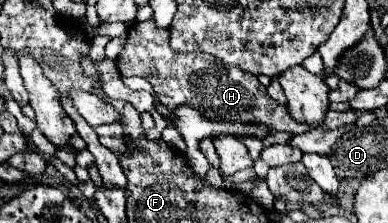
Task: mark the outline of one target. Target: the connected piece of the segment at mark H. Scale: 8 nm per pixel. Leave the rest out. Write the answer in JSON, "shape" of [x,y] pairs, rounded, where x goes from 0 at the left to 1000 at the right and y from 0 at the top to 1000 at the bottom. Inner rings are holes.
{"shape":[[[394,90],[343,99],[317,233],[302,260],[312,341],[363,341],[384,359],[405,413],[405,439],[425,484],[456,484],[456,466],[497,466],[513,502],[528,502],[539,538],[662,538],[693,556],[704,583],[745,583],[755,601],[796,592],[791,556],[765,556],[729,466],[693,448],[688,395],[647,323],[621,323],[611,296],[570,287],[528,233],[446,233],[436,215],[436,135],[405,126]]]}

